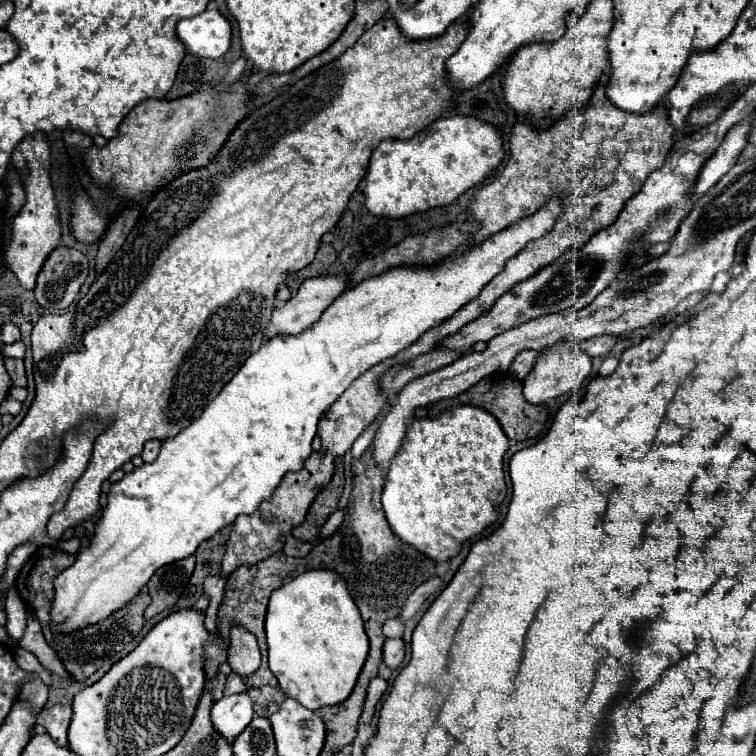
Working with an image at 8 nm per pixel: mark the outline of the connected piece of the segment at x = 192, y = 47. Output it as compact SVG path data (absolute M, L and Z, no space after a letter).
M206 10L178 22L176 34L188 54L198 58L220 58L230 48L230 22L218 10Z

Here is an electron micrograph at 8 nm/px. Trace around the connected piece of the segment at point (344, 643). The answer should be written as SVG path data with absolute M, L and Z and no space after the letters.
M308 570L270 596L268 664L282 692L310 710L344 702L368 656L368 636L344 580L332 570Z

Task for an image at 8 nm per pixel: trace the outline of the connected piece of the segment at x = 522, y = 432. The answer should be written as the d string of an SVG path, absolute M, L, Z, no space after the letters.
M484 378L478 384L474 384L470 390L466 390L464 394L456 396L452 402L454 404L470 404L470 406L484 408L486 412L490 412L500 422L500 426L506 432L506 436L510 440L518 440L518 442L524 442L528 438L538 436L544 430L546 420L548 420L548 408L528 404L524 400L524 396L522 396L522 382L512 380L512 378L510 378L510 384L500 384L500 382Z

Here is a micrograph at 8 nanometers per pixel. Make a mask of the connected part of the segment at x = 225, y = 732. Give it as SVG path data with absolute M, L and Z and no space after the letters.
M248 692L224 696L212 706L212 724L226 738L234 740L254 718L254 702Z

